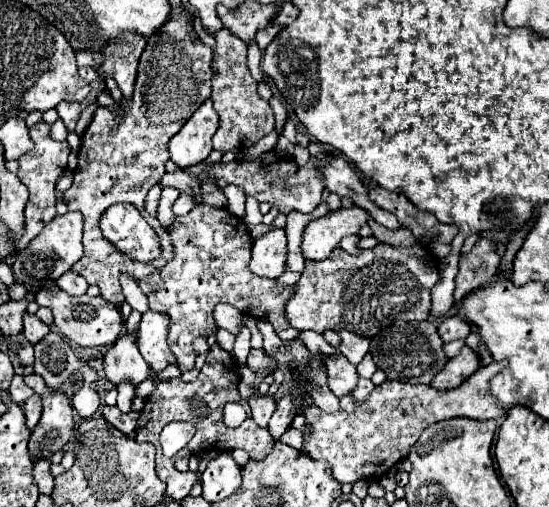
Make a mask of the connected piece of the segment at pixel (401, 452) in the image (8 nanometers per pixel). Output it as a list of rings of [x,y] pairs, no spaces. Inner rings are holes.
[[[491,362],[489,366],[479,368],[473,376],[469,376],[459,388],[453,390],[435,390],[429,384],[405,384],[405,382],[395,382],[395,380],[385,380],[381,386],[375,386],[375,390],[371,392],[371,396],[359,404],[355,402],[355,412],[345,412],[339,410],[337,414],[327,414],[321,408],[317,408],[315,404],[301,404],[301,410],[305,414],[305,424],[311,430],[309,434],[303,434],[303,454],[307,454],[313,460],[325,460],[333,466],[333,476],[345,484],[355,484],[357,480],[363,478],[381,478],[383,474],[387,474],[387,470],[391,470],[399,460],[407,458],[409,448],[417,442],[419,434],[431,426],[437,424],[441,420],[449,420],[449,418],[457,418],[457,416],[465,416],[471,420],[489,420],[489,418],[501,418],[505,416],[505,410],[497,408],[495,398],[489,390],[489,380],[501,372],[501,368],[505,368],[505,362]]]

